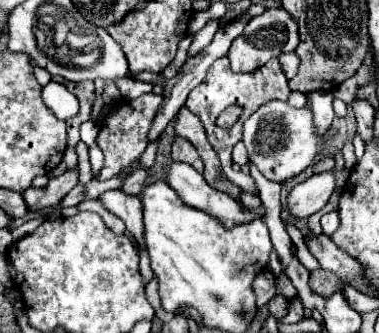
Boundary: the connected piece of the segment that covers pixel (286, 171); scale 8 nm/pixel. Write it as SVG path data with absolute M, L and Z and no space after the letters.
M265 102L265 106L259 106L247 118L243 142L247 146L249 162L253 162L267 180L285 182L313 164L315 156L325 150L327 136L329 132L319 134L309 106L293 108L289 102Z

